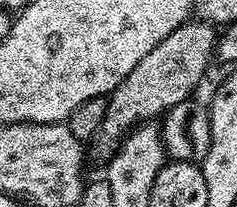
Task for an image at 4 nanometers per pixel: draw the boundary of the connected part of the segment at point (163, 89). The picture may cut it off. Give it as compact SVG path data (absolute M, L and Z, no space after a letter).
M188 21L181 24L165 41L141 57L137 66L130 71L129 77L113 89L107 99L105 121L101 121L99 134L93 140L93 148L102 157L114 155L123 136L136 125L155 121L173 105L181 105L181 101L192 98L196 94L195 86L203 79L207 66L216 58L217 31L206 21Z

